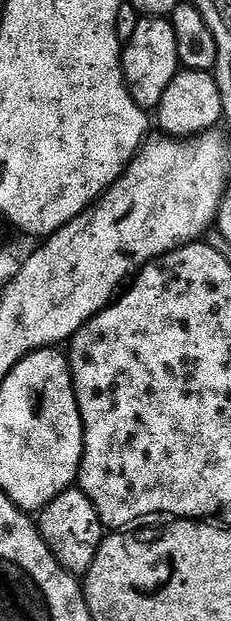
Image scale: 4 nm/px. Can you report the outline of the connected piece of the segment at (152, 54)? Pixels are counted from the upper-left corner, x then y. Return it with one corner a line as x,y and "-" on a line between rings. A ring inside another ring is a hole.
144,17
136,23
136,31
124,42
122,50
122,80
125,81
132,99
147,111
157,110
168,83
180,72
176,51
176,31
173,20
164,17

